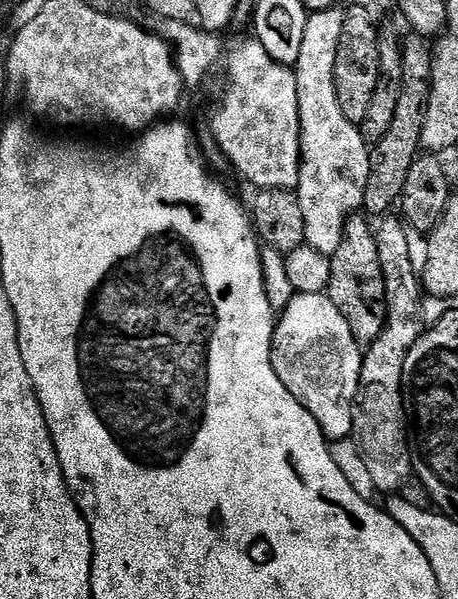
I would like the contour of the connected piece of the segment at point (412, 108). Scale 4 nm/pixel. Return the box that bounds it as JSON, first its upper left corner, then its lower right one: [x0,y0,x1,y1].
[362,33,433,216]

